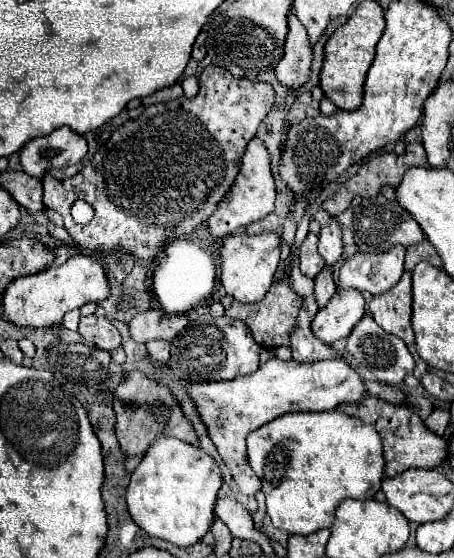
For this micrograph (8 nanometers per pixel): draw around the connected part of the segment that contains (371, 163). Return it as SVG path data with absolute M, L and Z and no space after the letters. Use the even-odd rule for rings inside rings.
M410 143L406 147L406 153L404 155L396 155L394 151L384 151L380 155L370 155L366 157L362 163L360 163L360 169L354 177L350 177L348 181L340 183L336 193L332 197L328 197L322 207L330 213L330 215L340 215L342 211L346 211L350 207L350 201L354 199L354 195L362 195L362 197L374 197L382 191L382 187L390 185L390 187L398 187L404 173L410 169L410 167L430 167L428 161L426 161L426 151L424 151L424 145L422 143Z

